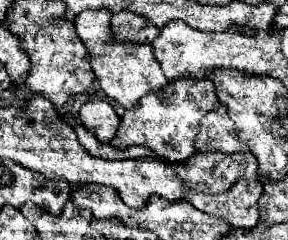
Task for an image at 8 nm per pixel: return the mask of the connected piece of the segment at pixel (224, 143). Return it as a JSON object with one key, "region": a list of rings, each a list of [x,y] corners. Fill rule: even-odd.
{"region":[[[218,106],[202,118],[194,146],[202,152],[210,150],[222,150],[226,154],[246,152],[246,146],[242,146],[238,138],[238,130],[234,130],[234,122],[230,122],[226,114],[226,106]]]}

